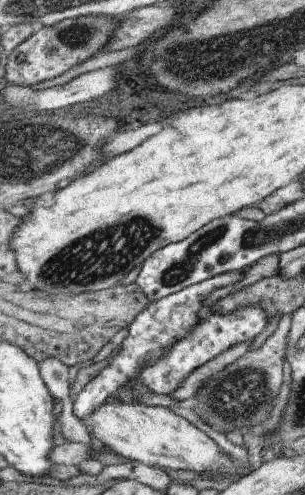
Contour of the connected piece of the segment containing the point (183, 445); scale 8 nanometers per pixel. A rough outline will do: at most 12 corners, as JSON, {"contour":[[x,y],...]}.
{"contour":[[106,401],[80,421],[147,465],[223,477],[248,465],[168,407]]}

